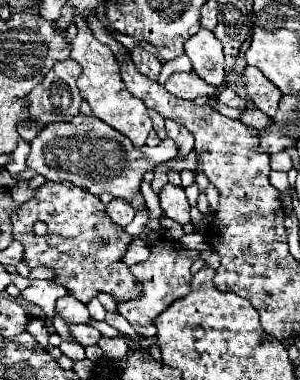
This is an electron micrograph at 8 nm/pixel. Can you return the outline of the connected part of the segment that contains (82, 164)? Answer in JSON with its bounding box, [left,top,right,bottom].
[27,113,177,201]

